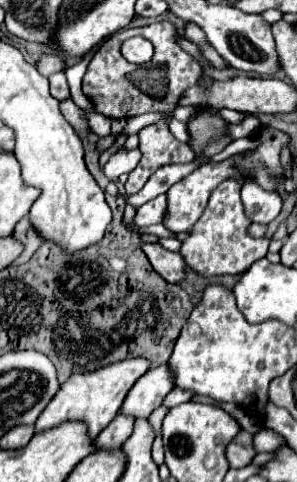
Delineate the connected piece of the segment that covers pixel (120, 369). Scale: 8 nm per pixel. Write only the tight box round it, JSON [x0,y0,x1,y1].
[35,360,147,440]

